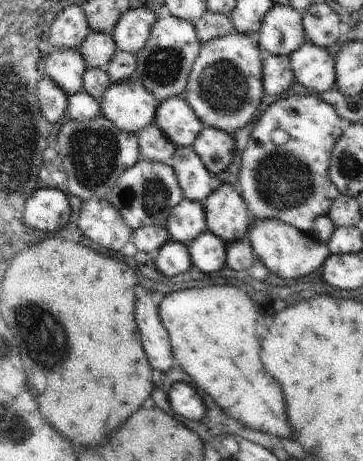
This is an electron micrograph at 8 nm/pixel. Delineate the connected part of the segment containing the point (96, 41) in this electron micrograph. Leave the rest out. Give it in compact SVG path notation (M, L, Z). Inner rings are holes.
M93 30L79 47L87 67L100 68L106 67L117 49L112 33L100 33L100 31Z

